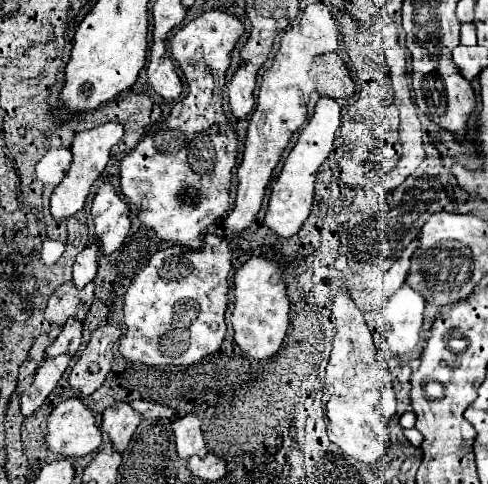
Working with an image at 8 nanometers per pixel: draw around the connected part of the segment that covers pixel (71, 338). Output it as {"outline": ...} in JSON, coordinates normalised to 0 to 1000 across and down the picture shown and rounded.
{"outline":[[[154,655],[145,663],[137,663],[121,688],[121,696],[109,705],[109,713],[96,721],[96,738],[113,738],[125,729],[154,729],[166,717],[166,688],[170,684],[170,667]]]}

